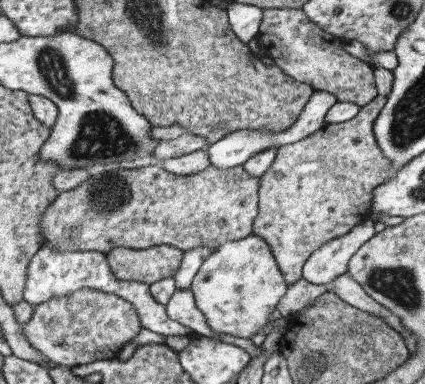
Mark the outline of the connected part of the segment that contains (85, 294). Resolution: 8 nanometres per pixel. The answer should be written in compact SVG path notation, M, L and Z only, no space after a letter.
M91 288L55 296L32 308L30 321L22 324L22 336L42 356L67 367L114 359L124 344L138 336L141 330L137 312L130 303L114 294Z

